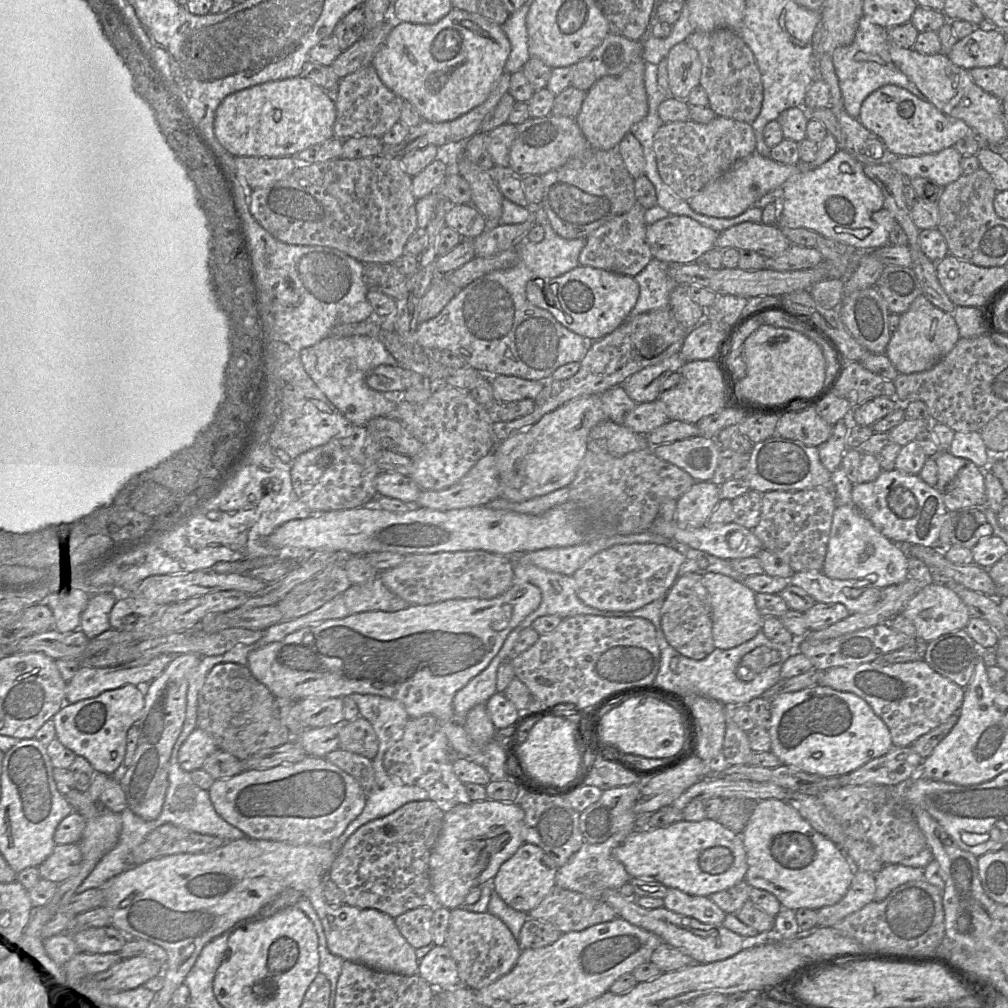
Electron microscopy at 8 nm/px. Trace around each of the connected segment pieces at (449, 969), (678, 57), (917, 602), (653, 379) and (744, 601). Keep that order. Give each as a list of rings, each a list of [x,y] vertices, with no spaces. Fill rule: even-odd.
[[[445,945],[432,947],[419,961],[418,974],[436,991],[465,987],[461,985],[456,963]]]
[[[685,41],[674,45],[665,57],[670,94],[680,100],[686,100],[701,76],[701,61],[697,51]]]
[[[935,582],[922,587],[908,601],[901,613],[914,625],[917,638],[924,643],[928,643],[944,634],[965,629],[971,617],[967,607],[954,591]]]
[[[675,353],[658,364],[634,373],[621,386],[637,404],[655,401],[664,391],[665,379],[673,373],[678,374],[677,370],[685,363],[680,354]]]
[[[714,572],[703,574],[703,583],[709,593],[712,608],[712,632],[715,648],[734,648],[752,639],[762,630],[764,617],[756,606],[755,593],[744,583]]]

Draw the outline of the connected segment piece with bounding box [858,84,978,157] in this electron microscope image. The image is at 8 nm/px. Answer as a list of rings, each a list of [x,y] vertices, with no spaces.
[[[892,84],[878,88],[864,99],[858,120],[881,137],[886,147],[899,157],[938,153],[954,147],[963,138],[978,138],[976,131],[964,121],[944,114],[928,100],[921,100]]]

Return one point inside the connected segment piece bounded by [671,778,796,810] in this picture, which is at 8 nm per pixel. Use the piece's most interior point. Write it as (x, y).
(707, 787)

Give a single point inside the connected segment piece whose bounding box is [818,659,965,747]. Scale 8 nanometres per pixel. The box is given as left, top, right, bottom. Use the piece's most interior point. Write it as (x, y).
(911, 698)

